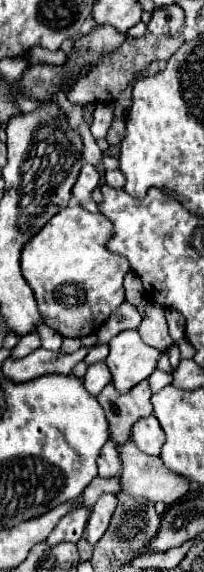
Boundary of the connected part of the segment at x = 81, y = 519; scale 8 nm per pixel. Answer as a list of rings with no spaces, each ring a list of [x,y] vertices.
[[[78,506],[78,510],[72,510],[70,516],[66,516],[64,520],[58,522],[58,526],[50,532],[50,536],[46,538],[48,546],[56,546],[58,542],[72,542],[76,544],[86,528],[88,522],[88,514],[90,510],[84,506]]]

